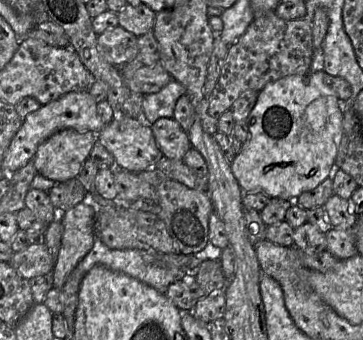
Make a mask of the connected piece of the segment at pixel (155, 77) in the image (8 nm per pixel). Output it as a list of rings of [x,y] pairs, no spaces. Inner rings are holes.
[[[159,62],[138,69],[125,69],[124,66],[121,71],[123,80],[129,88],[144,96],[159,92],[172,81],[171,75]]]

